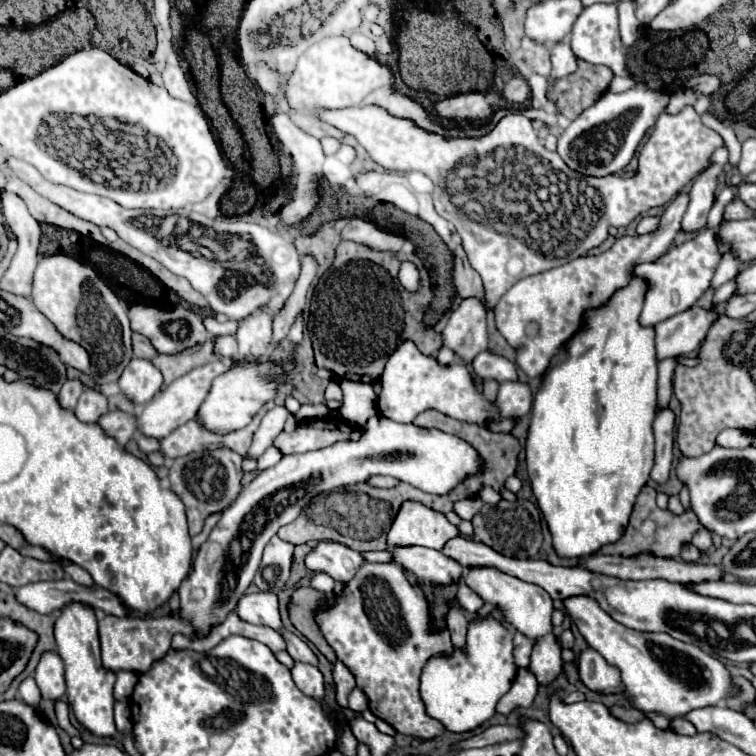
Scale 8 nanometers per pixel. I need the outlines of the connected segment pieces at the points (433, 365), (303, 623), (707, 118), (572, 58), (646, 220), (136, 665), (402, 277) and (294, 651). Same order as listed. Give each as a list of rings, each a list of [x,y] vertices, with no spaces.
[[[402,342],[396,352],[388,358],[384,374],[380,376],[380,396],[378,410],[394,422],[412,422],[424,410],[438,410],[450,418],[484,426],[492,432],[512,432],[516,426],[514,418],[500,418],[496,402],[488,402],[484,392],[472,380],[472,374],[464,364],[442,366],[436,358],[426,356],[418,350],[414,342]]]
[[[310,586],[296,588],[288,602],[288,616],[290,616],[290,622],[294,624],[294,628],[304,638],[308,638],[330,662],[334,662],[336,660],[334,650],[326,644],[318,626],[314,624],[314,608],[316,608],[316,604],[320,604],[322,598],[324,598],[324,594],[318,590],[312,590]]]
[[[710,114],[701,115],[700,118],[703,124],[708,127],[710,126],[722,136],[724,144],[729,151],[729,162],[734,165],[738,164],[741,156],[741,144],[738,141],[732,127],[724,124],[715,116]]]
[[[566,38],[564,42],[556,42],[556,46],[550,48],[550,54],[552,54],[552,78],[562,78],[576,72],[578,58],[576,54],[572,54],[570,38]]]
[[[644,216],[638,224],[638,234],[650,234],[660,224],[660,216]]]
[[[104,616],[102,620],[98,620],[98,632],[102,646],[102,664],[114,672],[118,670],[146,672],[154,660],[166,654],[174,634],[181,633],[190,639],[197,639],[192,625],[179,617]]]
[[[402,262],[400,270],[398,270],[398,280],[406,292],[414,294],[420,290],[420,272],[418,272],[416,264],[412,264],[412,262]]]
[[[280,630],[280,634],[284,634],[286,640],[286,652],[296,660],[296,662],[308,662],[308,664],[316,664],[316,656],[312,654],[312,650],[306,646],[306,642],[302,642],[296,634],[288,632],[288,630]]]

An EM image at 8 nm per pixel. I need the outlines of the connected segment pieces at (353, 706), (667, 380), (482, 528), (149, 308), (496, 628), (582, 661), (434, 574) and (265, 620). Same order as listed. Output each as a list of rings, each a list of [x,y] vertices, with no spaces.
[[[354,688],[352,692],[350,692],[350,696],[348,696],[348,706],[350,706],[350,710],[352,712],[358,712],[358,714],[362,714],[364,710],[368,710],[368,698],[364,696],[364,692],[362,690],[358,690],[358,688]]]
[[[664,358],[664,362],[658,364],[658,408],[668,406],[668,400],[672,396],[672,376],[676,364],[676,358]]]
[[[500,500],[496,506],[484,504],[482,510],[472,518],[474,536],[494,548],[496,552],[512,558],[536,558],[542,546],[542,514],[536,504],[530,500],[516,500],[506,502]]]
[[[128,302],[128,318],[130,318],[132,330],[138,334],[144,334],[152,342],[152,346],[162,354],[180,352],[180,350],[194,346],[194,344],[200,344],[208,338],[208,332],[202,324],[202,316],[198,312],[184,308],[184,306],[176,306],[174,310],[164,310],[154,304]]]
[[[490,616],[474,618],[468,622],[464,648],[454,648],[452,654],[434,654],[426,662],[420,676],[420,696],[426,714],[450,732],[470,732],[496,714],[496,704],[512,688],[516,672],[514,636]]]
[[[592,648],[582,650],[578,656],[578,678],[592,692],[624,694],[624,686],[620,686],[620,670],[608,666],[604,656]]]
[[[396,546],[396,550],[390,548],[390,552],[396,564],[400,564],[406,572],[412,572],[422,582],[450,584],[462,576],[462,566],[456,560],[432,548]]]
[[[272,592],[244,594],[236,604],[234,612],[238,614],[238,618],[244,618],[244,622],[268,626],[274,630],[282,628],[280,614],[278,614],[278,598]]]

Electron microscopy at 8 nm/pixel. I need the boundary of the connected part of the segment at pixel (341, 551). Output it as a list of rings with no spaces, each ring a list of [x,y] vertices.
[[[320,540],[316,548],[312,548],[306,554],[308,570],[324,572],[338,582],[348,582],[360,564],[362,564],[362,556],[340,542]]]

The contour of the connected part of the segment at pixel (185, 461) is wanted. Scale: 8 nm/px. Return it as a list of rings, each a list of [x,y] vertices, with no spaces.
[[[222,448],[222,450],[212,450],[212,452],[198,452],[198,454],[188,454],[182,458],[176,458],[170,466],[170,488],[178,494],[178,498],[186,506],[186,518],[190,526],[190,536],[196,536],[202,532],[204,522],[208,516],[222,512],[224,508],[232,506],[236,502],[240,490],[242,490],[242,456]]]

